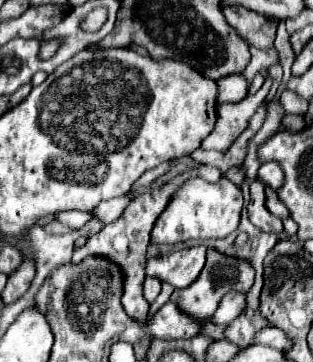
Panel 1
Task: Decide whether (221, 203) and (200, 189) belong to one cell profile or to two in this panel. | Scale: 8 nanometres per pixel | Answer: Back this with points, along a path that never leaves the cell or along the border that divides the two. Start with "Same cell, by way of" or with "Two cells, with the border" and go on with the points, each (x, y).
Same cell, by way of (210, 199)

